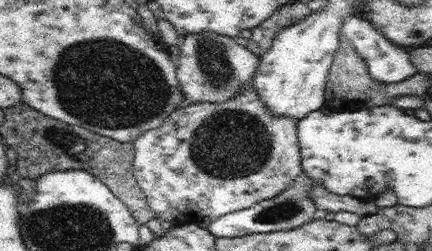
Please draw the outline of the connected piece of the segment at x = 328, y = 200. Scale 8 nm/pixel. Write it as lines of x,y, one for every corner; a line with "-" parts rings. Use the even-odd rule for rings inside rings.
314,186
312,188
312,200
316,204
318,210
326,212
340,212
340,210
346,210
346,212
352,212
352,214
360,214
360,216
370,216
378,210
378,206
374,206
372,200
360,200
360,198
352,198
352,196
340,196
340,194
334,194
334,192
328,192
324,186

